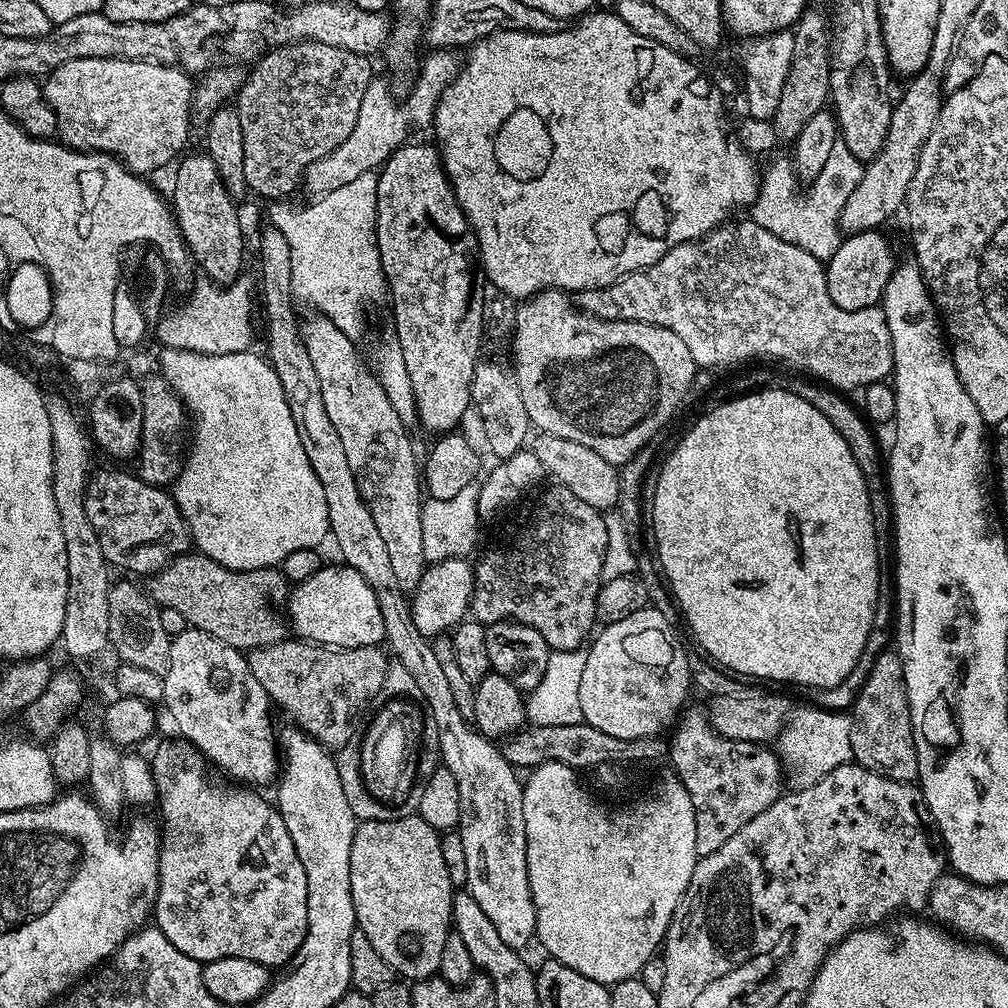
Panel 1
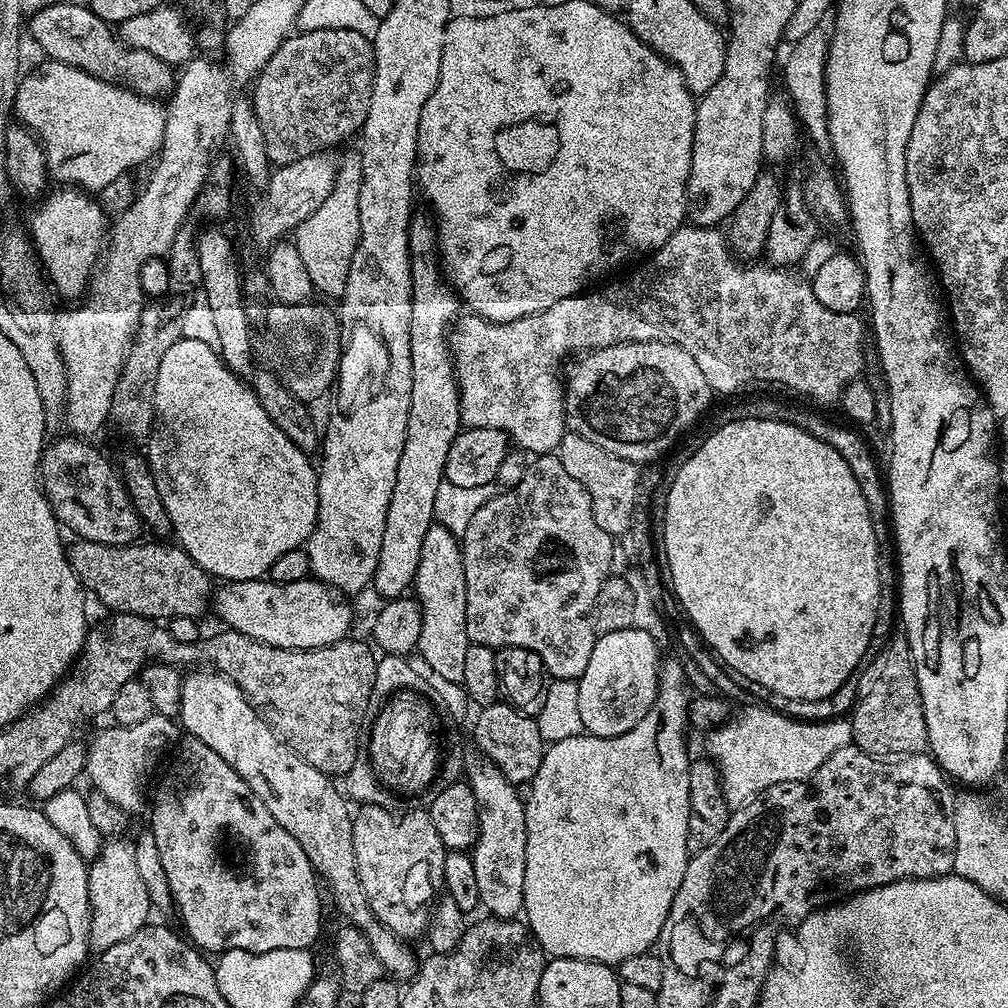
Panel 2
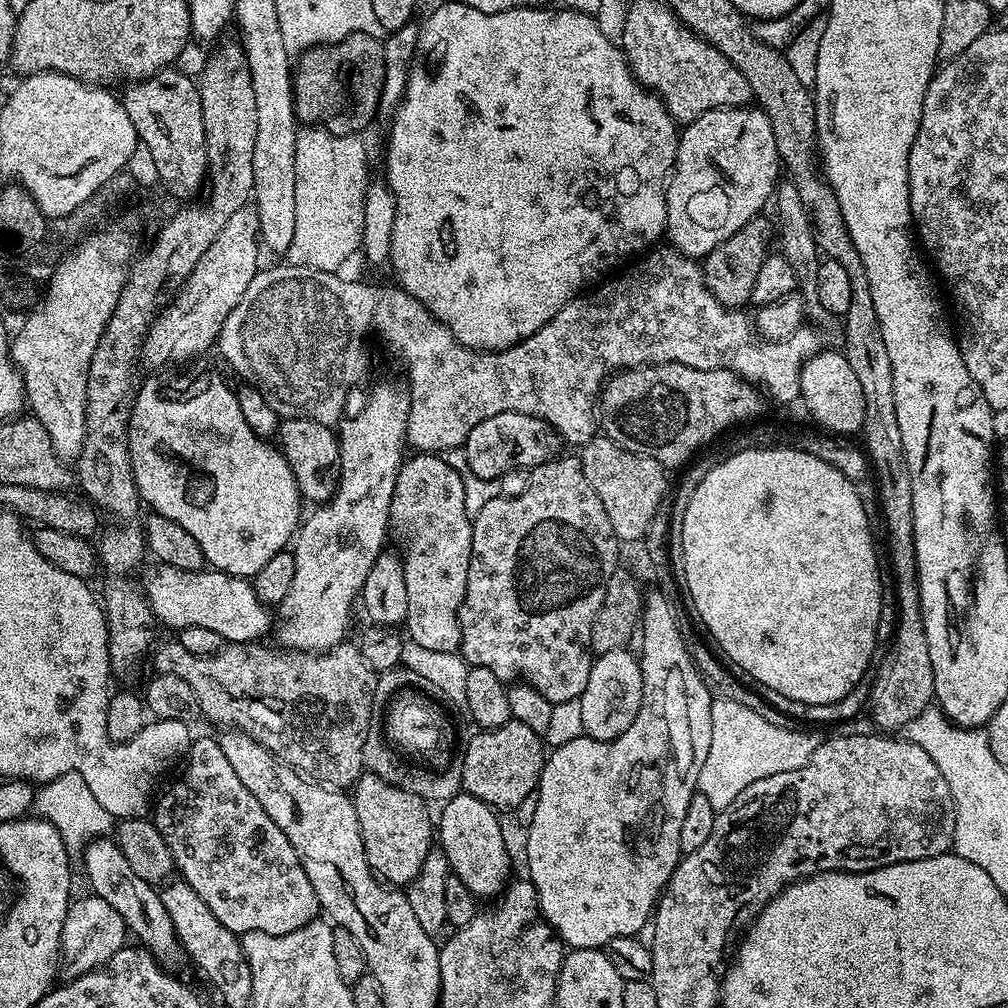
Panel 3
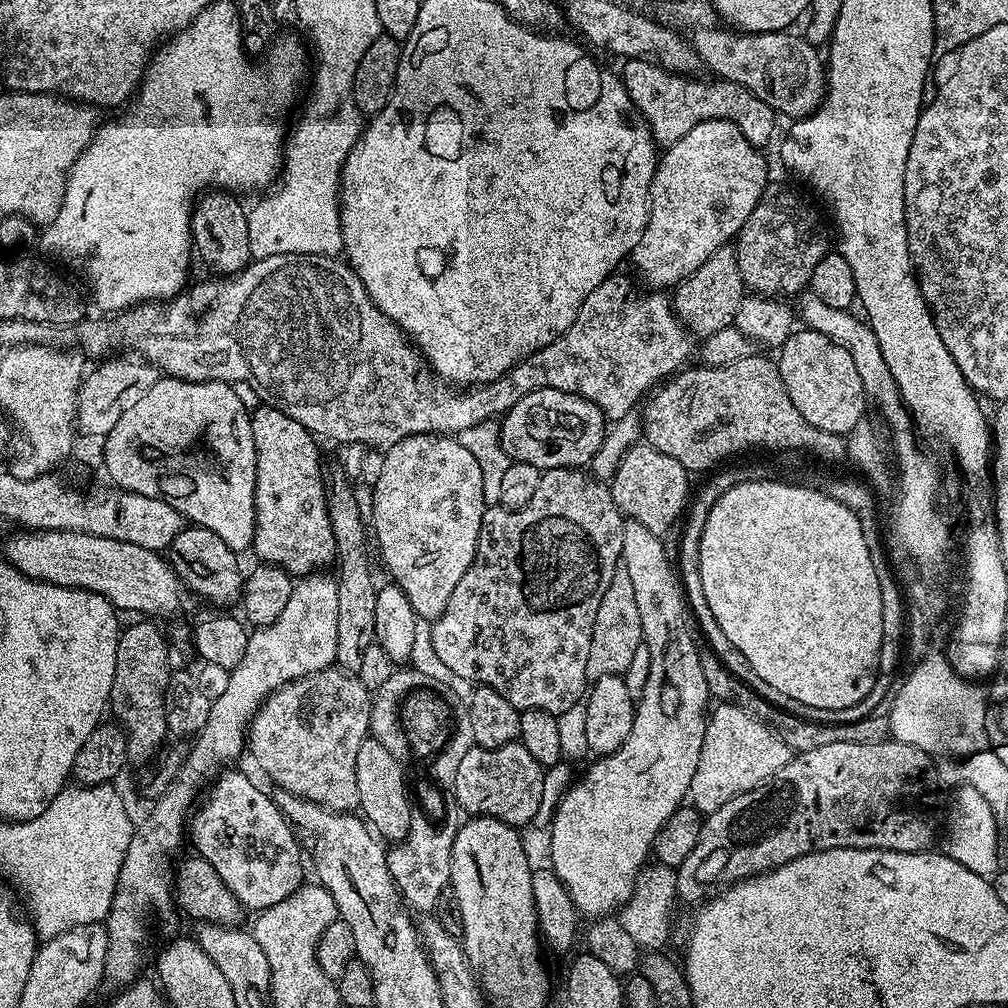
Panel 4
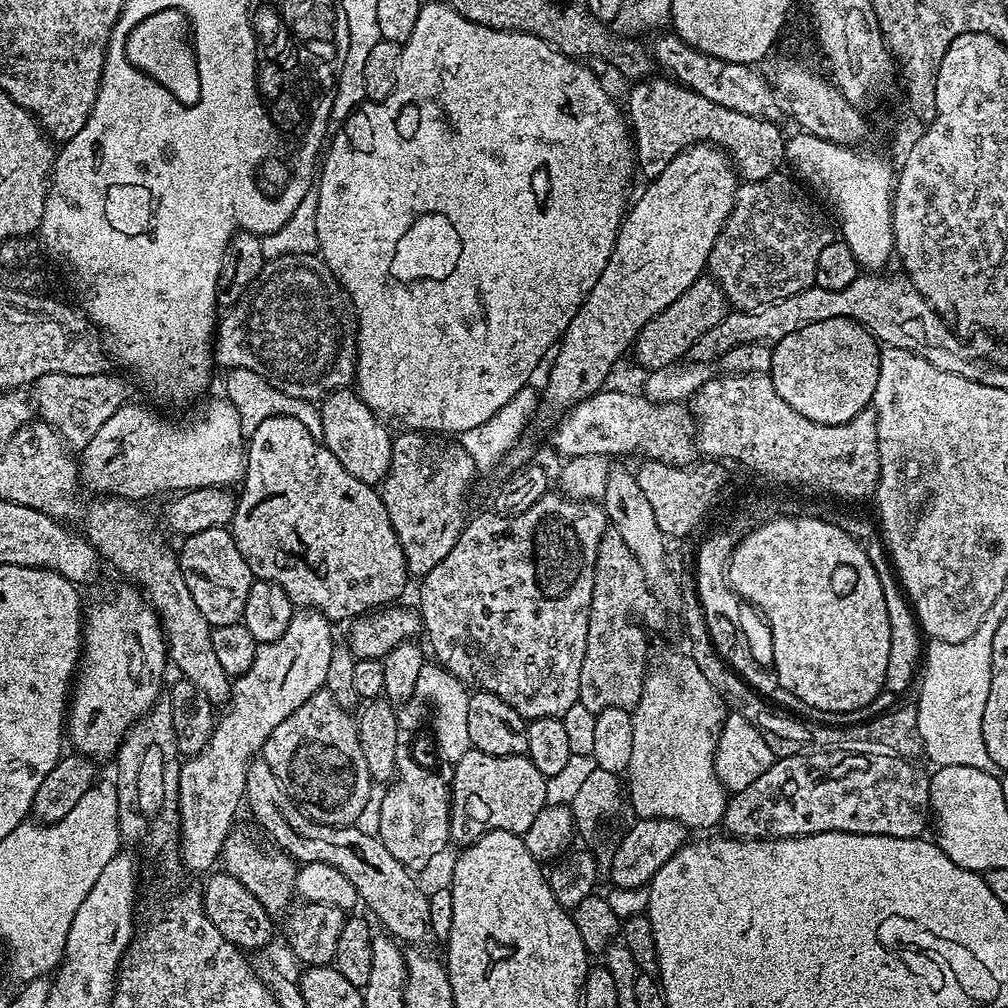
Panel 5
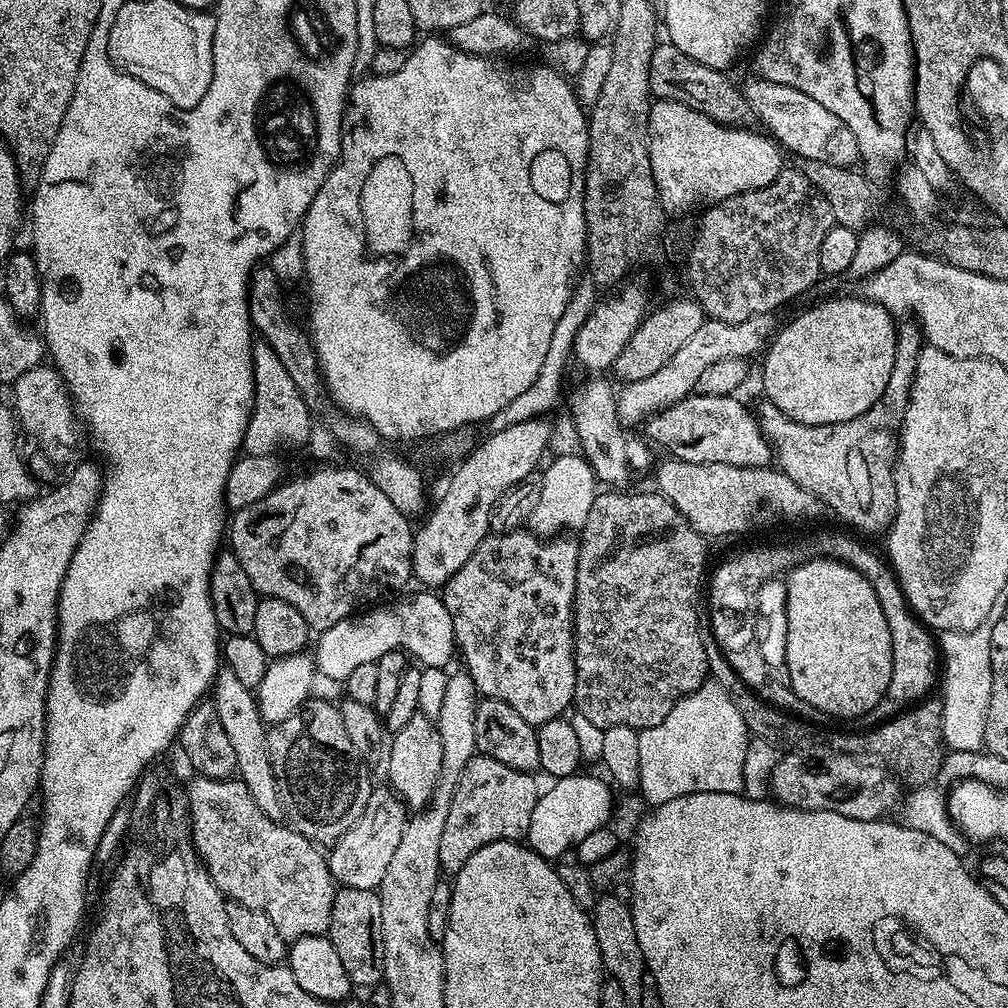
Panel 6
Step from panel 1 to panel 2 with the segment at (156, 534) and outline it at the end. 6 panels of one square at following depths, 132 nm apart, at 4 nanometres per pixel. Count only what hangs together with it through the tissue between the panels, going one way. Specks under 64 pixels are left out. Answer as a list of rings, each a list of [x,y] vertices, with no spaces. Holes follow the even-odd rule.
[[[67,435],[53,444],[51,441],[40,457],[42,487],[57,521],[81,540],[121,546],[137,543],[142,533],[140,516],[128,497],[117,465],[111,464],[92,442]]]

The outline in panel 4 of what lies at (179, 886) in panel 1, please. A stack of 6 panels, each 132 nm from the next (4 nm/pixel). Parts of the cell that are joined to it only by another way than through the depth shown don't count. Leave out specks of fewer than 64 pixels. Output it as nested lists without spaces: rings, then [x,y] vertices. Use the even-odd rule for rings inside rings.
[[[232,770],[221,771],[211,781],[213,784],[212,789],[210,789],[211,784],[207,789],[208,797],[206,797],[206,792],[203,799],[199,801],[198,807],[191,813],[190,844],[192,840],[193,846],[196,847],[193,848],[195,855],[210,862],[210,866],[214,866],[214,870],[218,870],[218,878],[222,878],[222,882],[226,882],[230,894],[234,894],[234,898],[238,898],[241,906],[245,910],[251,911],[253,908],[253,913],[259,914],[265,908],[278,906],[278,902],[290,898],[290,894],[294,894],[300,888],[305,879],[304,872],[300,869],[302,844],[271,795],[267,796],[246,773],[228,771]]]

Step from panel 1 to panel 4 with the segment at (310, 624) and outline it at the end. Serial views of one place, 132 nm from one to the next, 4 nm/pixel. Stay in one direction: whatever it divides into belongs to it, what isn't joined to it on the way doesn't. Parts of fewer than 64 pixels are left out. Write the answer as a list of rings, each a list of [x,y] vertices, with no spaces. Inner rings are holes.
[[[49,528],[14,532],[7,537],[9,540],[4,544],[3,559],[31,580],[42,580],[45,584],[57,584],[63,588],[81,588],[106,598],[121,613],[140,612],[136,614],[143,614],[148,618],[168,616],[171,612],[178,611],[184,604],[186,589],[176,577],[172,565],[159,552],[142,550],[142,546],[134,546],[134,542],[122,542],[105,536],[91,536],[85,532],[63,532]]]

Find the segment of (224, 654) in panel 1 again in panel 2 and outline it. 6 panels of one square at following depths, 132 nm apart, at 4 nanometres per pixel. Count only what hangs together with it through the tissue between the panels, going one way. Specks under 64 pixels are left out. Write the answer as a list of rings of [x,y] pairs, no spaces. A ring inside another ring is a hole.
[[[192,670],[183,677],[183,682],[178,717],[183,731],[198,738],[198,742],[206,742],[206,746],[210,746],[210,750],[214,750],[214,754],[218,754],[218,758],[222,758],[222,762],[226,762],[226,766],[230,766],[234,774],[238,774],[238,778],[242,778],[242,782],[246,782],[246,786],[250,786],[250,790],[254,790],[254,794],[262,798],[262,806],[266,806],[266,810],[274,814],[274,822],[278,822],[278,826],[282,826],[286,834],[294,834],[298,846],[306,850],[306,858],[310,858],[312,869],[322,881],[327,895],[328,892],[332,895],[337,910],[344,915],[343,919],[362,930],[362,934],[366,934],[366,942],[370,942],[374,954],[378,954],[378,962],[382,962],[382,966],[393,977],[411,977],[418,967],[418,956],[412,953],[412,948],[408,945],[411,943],[407,939],[401,938],[392,929],[387,928],[370,910],[360,874],[356,871],[352,837],[353,813],[350,808],[348,812],[350,804],[343,791],[337,785],[336,788],[332,785],[335,784],[333,777],[314,770],[314,766],[307,764],[289,744],[284,743],[276,729],[261,715],[256,705],[248,701],[244,691],[229,676],[223,676],[215,670]]]

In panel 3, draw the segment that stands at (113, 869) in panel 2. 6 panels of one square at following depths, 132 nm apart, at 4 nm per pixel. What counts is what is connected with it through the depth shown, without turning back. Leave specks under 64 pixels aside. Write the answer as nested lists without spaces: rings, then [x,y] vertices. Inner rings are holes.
[[[87,895],[81,900],[76,898],[69,903],[66,922],[60,935],[62,972],[68,978],[85,976],[95,968],[103,966],[126,944],[124,940],[126,929],[122,922],[122,914],[118,914],[118,910],[114,910],[114,906],[110,906],[110,902],[106,902],[101,896]]]

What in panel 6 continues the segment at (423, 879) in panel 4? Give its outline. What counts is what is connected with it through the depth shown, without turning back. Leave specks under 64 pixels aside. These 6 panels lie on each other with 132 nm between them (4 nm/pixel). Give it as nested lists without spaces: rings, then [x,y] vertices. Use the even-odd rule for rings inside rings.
[[[420,711],[402,726],[390,740],[386,748],[388,758],[388,780],[393,792],[403,800],[409,809],[426,808],[436,792],[436,783],[440,781],[442,770],[442,734],[437,721],[431,716],[424,716]]]

